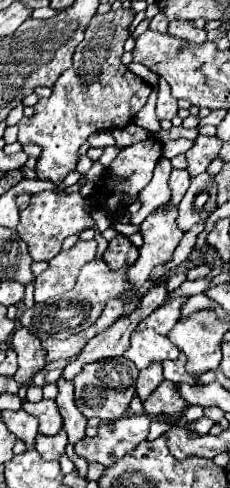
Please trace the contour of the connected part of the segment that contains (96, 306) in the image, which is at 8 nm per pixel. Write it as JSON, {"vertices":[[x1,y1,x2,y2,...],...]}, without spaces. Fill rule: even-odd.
{"vertices":[[95,257,91,263,81,267,77,283,69,293,63,293,61,297,57,297,53,301,47,301,43,305,35,303,33,309,25,309,19,323,27,325,27,329,31,329,41,341,49,339,49,337,51,339,67,339,73,333,81,333,83,329,87,329,89,325,93,325,101,317,109,299,115,299,115,297,119,297,121,293,125,293,133,287,129,283,127,269,129,267,111,271,101,257]]}

